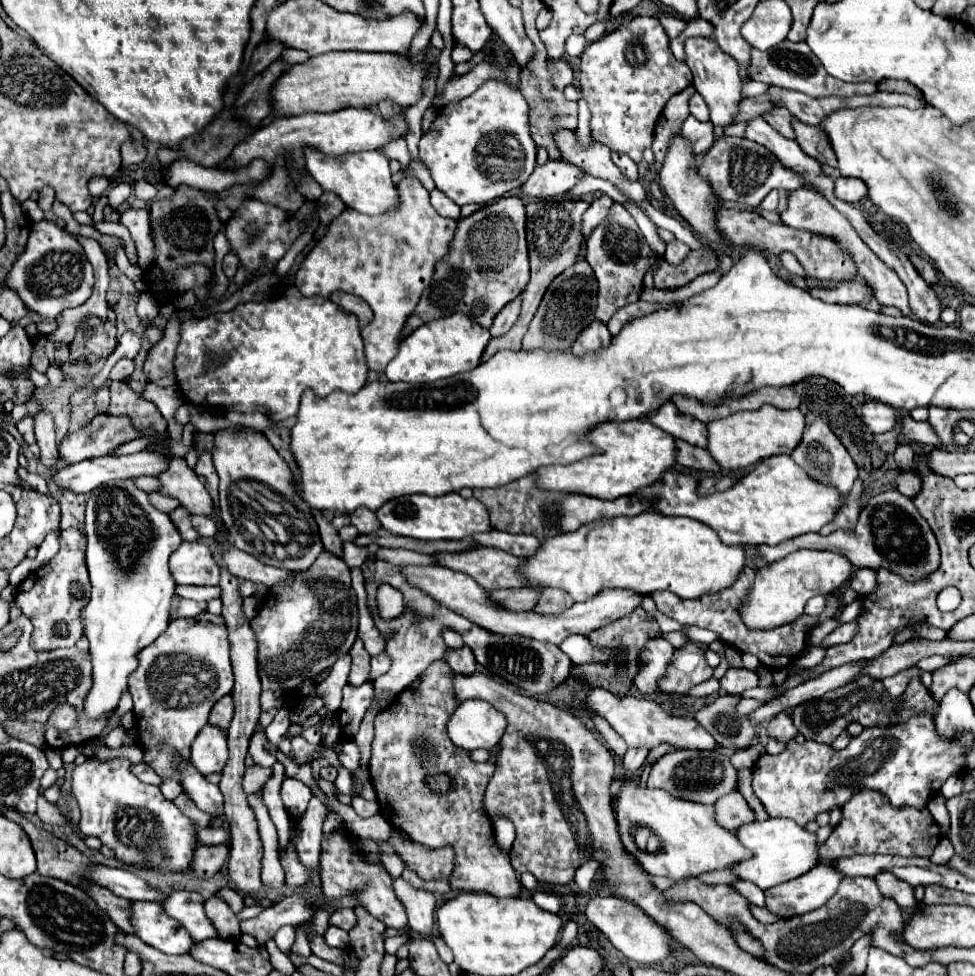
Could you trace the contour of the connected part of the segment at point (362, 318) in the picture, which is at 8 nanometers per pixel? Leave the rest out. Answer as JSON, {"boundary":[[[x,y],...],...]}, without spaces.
{"boundary":[[[338,291],[338,293],[334,293],[330,299],[332,299],[336,305],[340,305],[344,311],[358,315],[358,321],[360,321],[362,327],[366,327],[366,325],[372,321],[372,317],[374,317],[370,305],[368,305],[364,299],[356,297],[356,295],[348,295],[348,293]]]}

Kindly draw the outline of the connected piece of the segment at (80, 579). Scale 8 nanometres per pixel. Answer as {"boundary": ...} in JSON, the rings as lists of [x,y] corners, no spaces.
{"boundary":[[[78,529],[62,531],[60,551],[56,553],[56,557],[18,585],[14,601],[22,609],[22,615],[26,615],[34,625],[30,637],[32,649],[52,651],[56,647],[74,647],[76,641],[82,637],[80,609],[88,603],[90,593],[84,551],[86,551],[86,537]]]}

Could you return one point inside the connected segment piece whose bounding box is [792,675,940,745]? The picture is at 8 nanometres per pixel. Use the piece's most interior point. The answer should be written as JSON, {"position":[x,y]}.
{"position":[866,701]}

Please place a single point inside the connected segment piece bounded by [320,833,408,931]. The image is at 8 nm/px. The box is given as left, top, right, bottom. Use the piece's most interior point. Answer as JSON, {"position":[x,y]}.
{"position":[342,870]}

